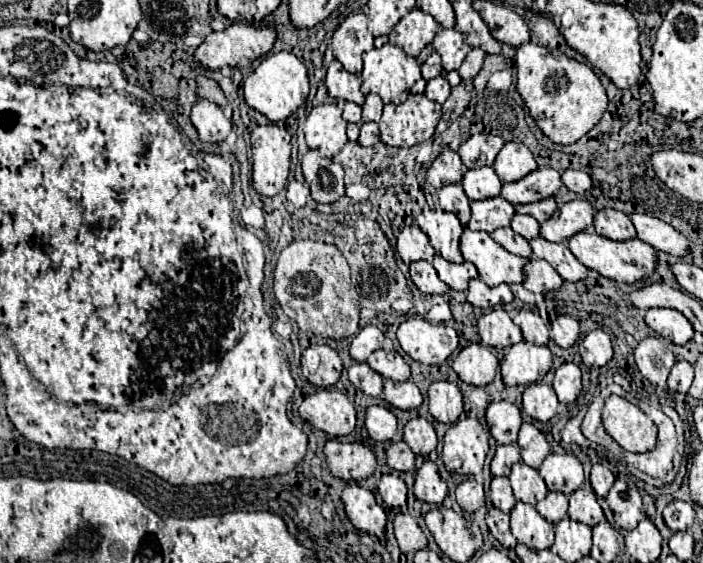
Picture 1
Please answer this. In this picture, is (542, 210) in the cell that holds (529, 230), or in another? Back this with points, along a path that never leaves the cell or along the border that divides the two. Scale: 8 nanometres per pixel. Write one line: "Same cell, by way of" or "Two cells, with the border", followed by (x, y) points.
Two cells, with the border (515, 212), (519, 212), (520, 214), (527, 214), (528, 216), (533, 216), (539, 222), (540, 225)

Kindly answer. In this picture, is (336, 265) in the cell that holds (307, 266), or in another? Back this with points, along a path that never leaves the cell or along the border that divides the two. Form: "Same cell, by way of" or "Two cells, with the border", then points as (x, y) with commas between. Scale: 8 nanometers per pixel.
Same cell, by way of (308, 258), (319, 256), (335, 267)

